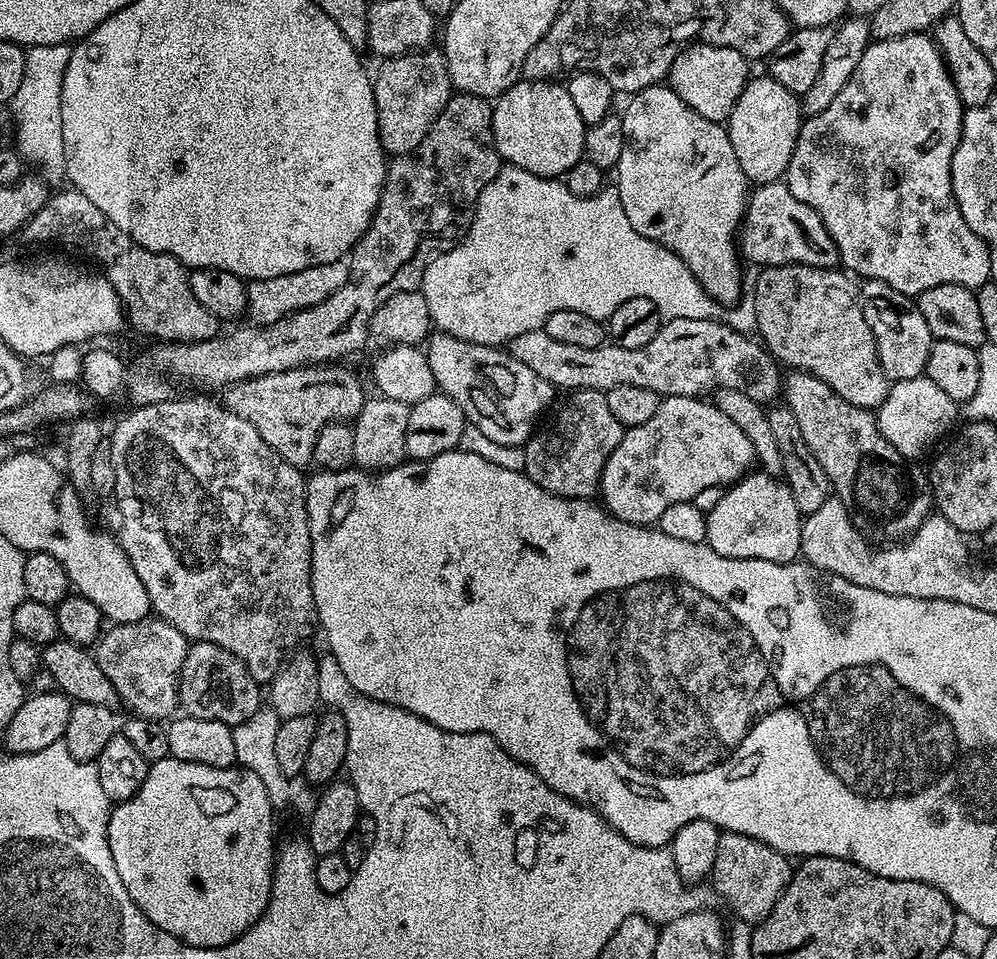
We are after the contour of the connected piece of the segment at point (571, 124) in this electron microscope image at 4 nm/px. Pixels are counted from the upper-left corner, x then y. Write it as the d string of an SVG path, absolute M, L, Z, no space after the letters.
M521 79L501 94L492 110L492 143L501 161L539 176L563 177L582 159L585 129L567 87L560 82Z

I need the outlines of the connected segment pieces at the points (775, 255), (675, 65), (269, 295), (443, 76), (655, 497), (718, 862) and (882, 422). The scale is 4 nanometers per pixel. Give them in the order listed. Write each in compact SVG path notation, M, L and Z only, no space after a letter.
M784 182L761 184L751 189L738 229L738 252L745 261L748 259L750 263L764 268L783 264L836 268L840 264L840 251L820 215L806 206L806 202L798 202Z
M693 42L681 48L676 53L675 58L672 59L672 65L666 77L666 84L667 87L674 90L674 94L678 94L678 98L682 98L682 102L686 102L686 106L690 106L690 110L702 114L702 118L706 118L710 122L724 124L729 114L734 110L742 90L748 85L750 79L748 67L750 67L749 61L738 50L726 46Z
M347 259L326 262L318 266L310 266L306 270L298 270L294 274L282 274L278 278L266 278L265 280L254 280L247 285L246 294L246 316L255 327L269 328L276 324L283 316L291 312L306 310L310 306L318 306L318 302L326 302L334 293L348 281L348 269L350 267Z
M429 46L411 52L401 52L398 56L385 59L381 64L384 65L374 72L372 81L376 103L376 133L380 135L382 146L389 157L405 156L407 152L416 149L418 142L422 142L422 138L426 138L432 123L436 121L438 114L442 114L442 110L454 95L446 58L439 47Z
M666 396L661 399L658 411L656 411L647 422L642 422L642 426L634 426L633 428L627 429L622 438L622 442L618 442L618 446L614 446L614 454L610 454L610 458L606 462L606 466L600 475L598 496L599 499L604 499L602 504L608 515L614 516L617 520L621 520L627 524L652 526L660 521L662 513L666 511L666 506L677 504L678 502L695 501L696 495L707 488L724 488L725 486L731 486L735 484L737 480L741 480L744 476L749 475L750 469L756 463L757 458L754 454L754 446L750 442L750 438L746 438L746 434L742 434L742 430L738 430L738 426L734 426L734 422L730 422L730 418L726 418L726 414L722 414L722 410L718 410L715 403L695 396Z
M724 832L718 844L710 878L716 882L715 891L725 896L733 910L740 915L741 921L759 922L772 913L776 903L788 890L794 871L793 865L788 863L790 860L785 853L771 848L758 838L737 832Z
M919 376L916 379L895 381L888 389L887 398L877 409L877 424L880 433L905 459L914 460L932 445L950 426L957 403L943 393L932 379Z

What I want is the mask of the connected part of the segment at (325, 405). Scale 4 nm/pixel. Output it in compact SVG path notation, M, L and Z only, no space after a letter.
M340 364L304 365L288 371L271 372L254 379L246 379L248 388L240 388L240 392L248 392L248 396L240 396L240 412L237 416L246 418L268 446L284 460L299 468L312 462L312 448L315 446L318 431L329 423L353 421L366 399L359 380Z

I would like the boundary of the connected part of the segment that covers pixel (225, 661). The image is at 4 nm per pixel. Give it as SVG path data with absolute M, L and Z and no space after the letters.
M196 642L189 647L182 662L179 679L179 707L194 718L210 718L229 726L246 722L262 707L261 685L256 683L247 666L222 646Z

